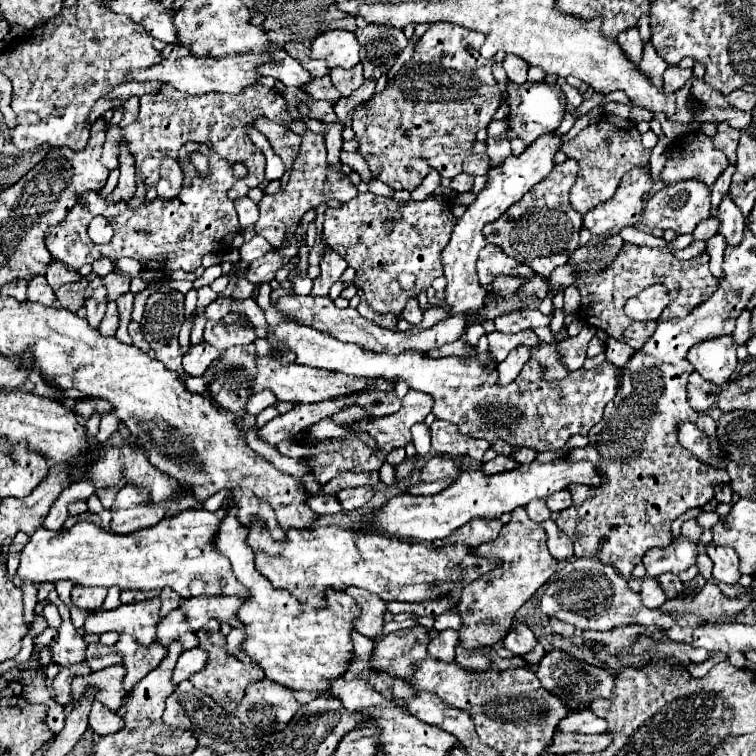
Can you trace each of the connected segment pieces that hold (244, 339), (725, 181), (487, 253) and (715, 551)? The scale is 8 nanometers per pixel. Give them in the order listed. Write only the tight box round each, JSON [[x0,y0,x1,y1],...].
[[204,320,256,350],[710,164,736,216],[478,244,532,287],[704,544,740,584]]

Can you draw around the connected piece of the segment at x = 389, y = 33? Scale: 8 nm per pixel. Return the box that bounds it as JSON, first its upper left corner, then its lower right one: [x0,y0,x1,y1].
[356,24,408,82]

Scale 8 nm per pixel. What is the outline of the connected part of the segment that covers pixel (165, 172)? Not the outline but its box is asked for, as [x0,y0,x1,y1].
[158,158,182,200]

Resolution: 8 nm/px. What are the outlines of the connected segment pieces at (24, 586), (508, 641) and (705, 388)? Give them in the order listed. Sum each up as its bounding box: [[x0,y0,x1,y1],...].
[[14,580,38,628],[502,622,538,656],[688,372,716,412]]

